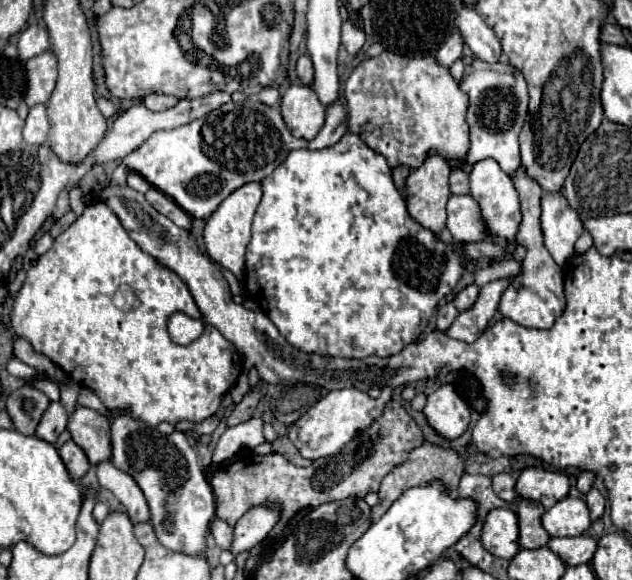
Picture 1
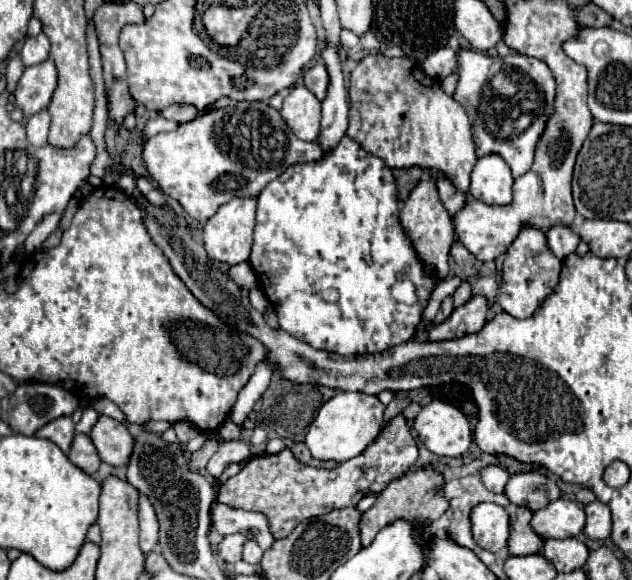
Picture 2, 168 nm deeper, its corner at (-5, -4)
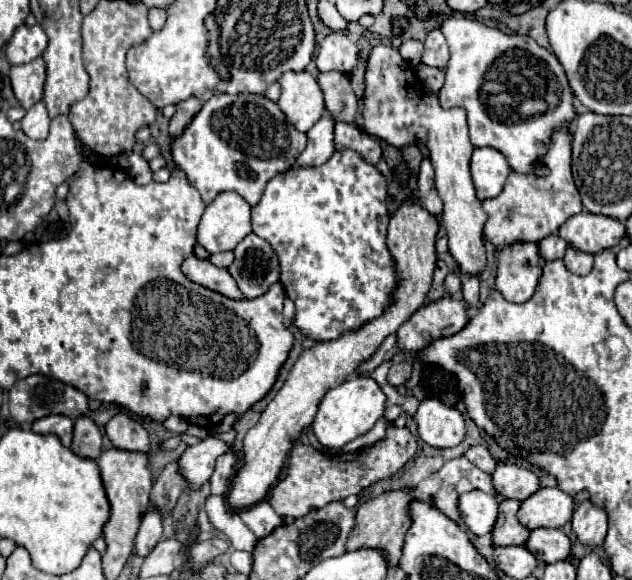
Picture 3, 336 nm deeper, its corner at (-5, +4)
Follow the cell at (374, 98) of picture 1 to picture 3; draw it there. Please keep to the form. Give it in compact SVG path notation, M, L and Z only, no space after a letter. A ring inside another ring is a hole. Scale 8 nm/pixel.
M376 45L370 51L368 63L366 63L366 79L364 79L364 95L358 99L358 111L354 123L358 129L362 129L370 137L378 137L386 141L388 145L396 149L404 149L408 145L414 145L416 141L422 141L430 153L432 167L436 171L436 189L440 193L440 199L444 201L444 211L442 211L442 225L448 231L448 247L452 257L458 261L460 269L464 273L480 273L486 265L486 253L484 253L484 239L482 239L482 229L486 223L486 215L480 207L480 199L476 197L472 177L470 177L470 157L474 151L474 145L470 143L468 135L468 121L466 121L466 111L462 107L454 109L444 109L438 101L438 93L428 91L420 79L416 77L416 71L412 67L406 67L406 61L400 57L398 49L388 47L388 45Z

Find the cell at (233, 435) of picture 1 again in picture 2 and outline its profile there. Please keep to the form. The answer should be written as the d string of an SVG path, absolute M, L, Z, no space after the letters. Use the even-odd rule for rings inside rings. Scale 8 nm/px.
M222 441L218 451L210 457L206 471L218 479L222 475L222 471L230 465L230 463L242 463L246 457L250 457L250 445L242 443L242 441Z

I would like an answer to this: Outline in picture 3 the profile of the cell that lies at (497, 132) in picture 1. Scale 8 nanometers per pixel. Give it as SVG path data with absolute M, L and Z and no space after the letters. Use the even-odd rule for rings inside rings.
M468 17L446 19L442 23L442 33L450 47L450 61L446 67L444 87L438 93L440 105L466 109L470 141L474 147L494 147L508 159L512 171L530 173L536 159L540 159L548 149L552 129L570 127L576 113L572 107L572 91L560 61L556 55L540 47L532 37L506 35Z

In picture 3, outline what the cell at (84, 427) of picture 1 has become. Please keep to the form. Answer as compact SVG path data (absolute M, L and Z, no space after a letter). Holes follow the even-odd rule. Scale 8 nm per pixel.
M118 413L106 423L106 435L116 449L146 453L148 451L148 433L140 423L134 423L128 415Z

